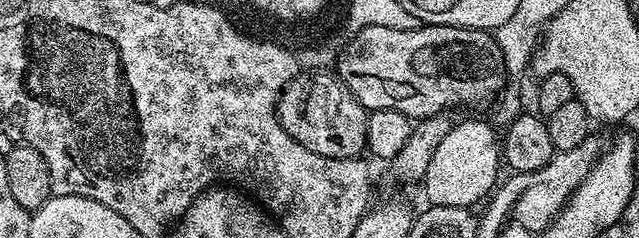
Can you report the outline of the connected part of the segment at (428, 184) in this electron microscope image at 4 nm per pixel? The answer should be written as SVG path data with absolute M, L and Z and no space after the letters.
M479 119L456 122L449 133L445 133L441 145L437 145L429 160L429 169L421 181L421 187L427 190L426 202L433 207L449 205L474 208L475 203L482 204L496 190L501 179L499 167L501 168L501 139L496 128L490 122L482 123Z

